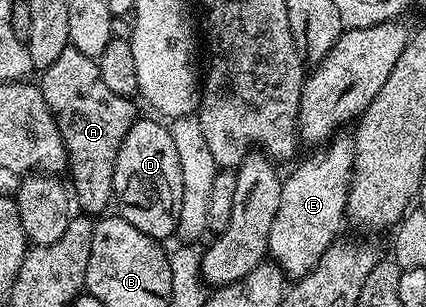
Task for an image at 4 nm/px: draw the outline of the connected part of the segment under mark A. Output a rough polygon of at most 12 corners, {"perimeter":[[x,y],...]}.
{"perimeter":[[69,47],[38,84],[68,152],[74,201],[113,204],[138,119],[97,58]]}

